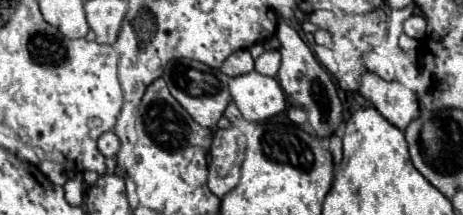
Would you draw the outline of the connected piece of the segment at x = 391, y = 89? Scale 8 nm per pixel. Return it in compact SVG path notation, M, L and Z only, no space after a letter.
M362 73L360 95L372 103L372 107L388 119L400 131L420 115L418 97L400 83L388 83L374 73Z

